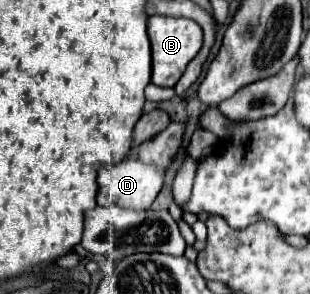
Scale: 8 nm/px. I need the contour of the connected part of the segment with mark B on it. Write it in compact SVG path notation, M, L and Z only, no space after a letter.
M149 17L147 21L147 33L151 39L151 81L159 87L175 87L179 77L183 75L187 63L199 53L203 45L203 31L193 19L185 17Z

